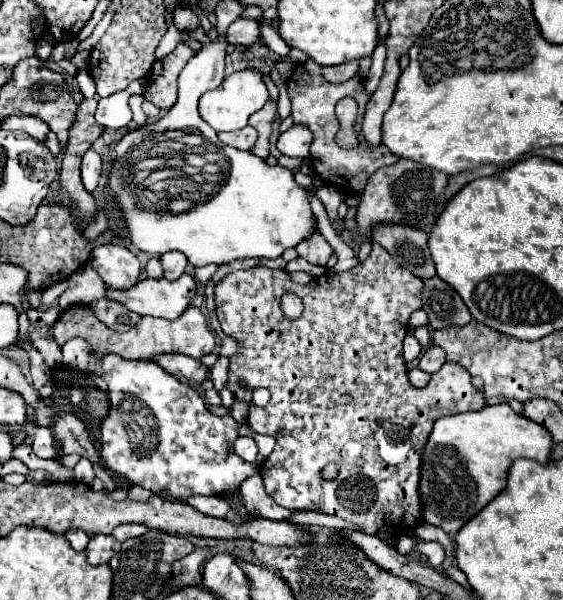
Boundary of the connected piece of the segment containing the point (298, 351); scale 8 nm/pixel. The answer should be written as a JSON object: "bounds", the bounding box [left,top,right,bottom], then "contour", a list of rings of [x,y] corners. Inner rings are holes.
{"bounds":[215,244,485,538],"contour":[[[373,244],[369,258],[355,268],[341,274],[317,276],[309,284],[295,284],[285,270],[257,266],[231,272],[215,286],[221,328],[241,346],[241,350],[229,358],[227,388],[235,400],[249,402],[249,428],[275,438],[275,448],[261,466],[261,478],[265,492],[277,504],[291,510],[315,508],[325,514],[335,514],[361,526],[363,532],[375,532],[375,536],[383,532],[383,538],[404,533],[408,518],[413,518],[413,524],[421,520],[421,450],[431,434],[433,422],[457,412],[473,412],[485,407],[483,392],[473,388],[471,374],[459,364],[445,362],[441,370],[431,374],[431,382],[425,388],[415,388],[407,380],[401,346],[409,316],[421,308],[421,290],[423,280],[395,264],[389,252],[379,244]],[[287,292],[297,294],[303,302],[303,314],[295,320],[287,318],[281,310],[281,296]],[[237,380],[245,380],[249,388],[241,388]],[[255,388],[267,388],[271,392],[271,400],[265,406],[251,402]],[[331,460],[337,460],[341,470],[335,480],[327,482],[321,478],[321,468]]]}

